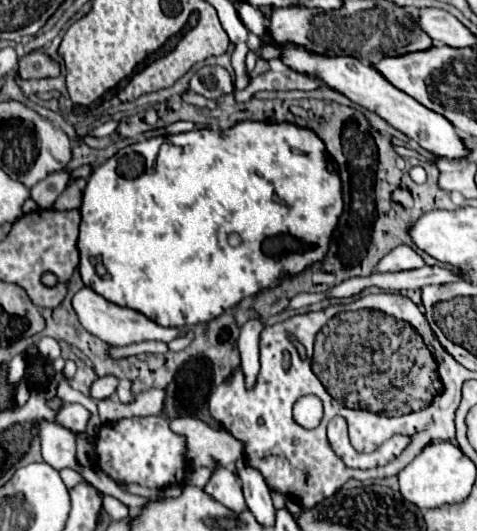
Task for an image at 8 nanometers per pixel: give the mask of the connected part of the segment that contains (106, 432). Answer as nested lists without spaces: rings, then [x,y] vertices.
[[[161,416],[123,418],[117,422],[101,424],[95,436],[95,468],[105,472],[117,484],[139,484],[147,488],[165,488],[183,484],[187,476],[185,436],[171,432]]]

